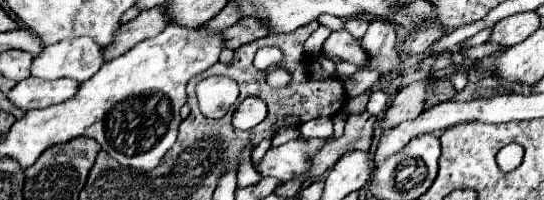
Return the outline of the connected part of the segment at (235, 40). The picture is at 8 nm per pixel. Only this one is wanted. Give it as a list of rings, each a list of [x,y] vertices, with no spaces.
[[[241,18],[237,24],[225,28],[221,32],[221,36],[225,40],[225,46],[235,50],[235,48],[239,48],[239,46],[243,46],[247,42],[253,42],[253,40],[259,40],[259,38],[267,36],[267,32],[269,30],[265,28],[265,24],[261,20],[257,20],[257,18],[253,18],[253,20],[251,18]]]

